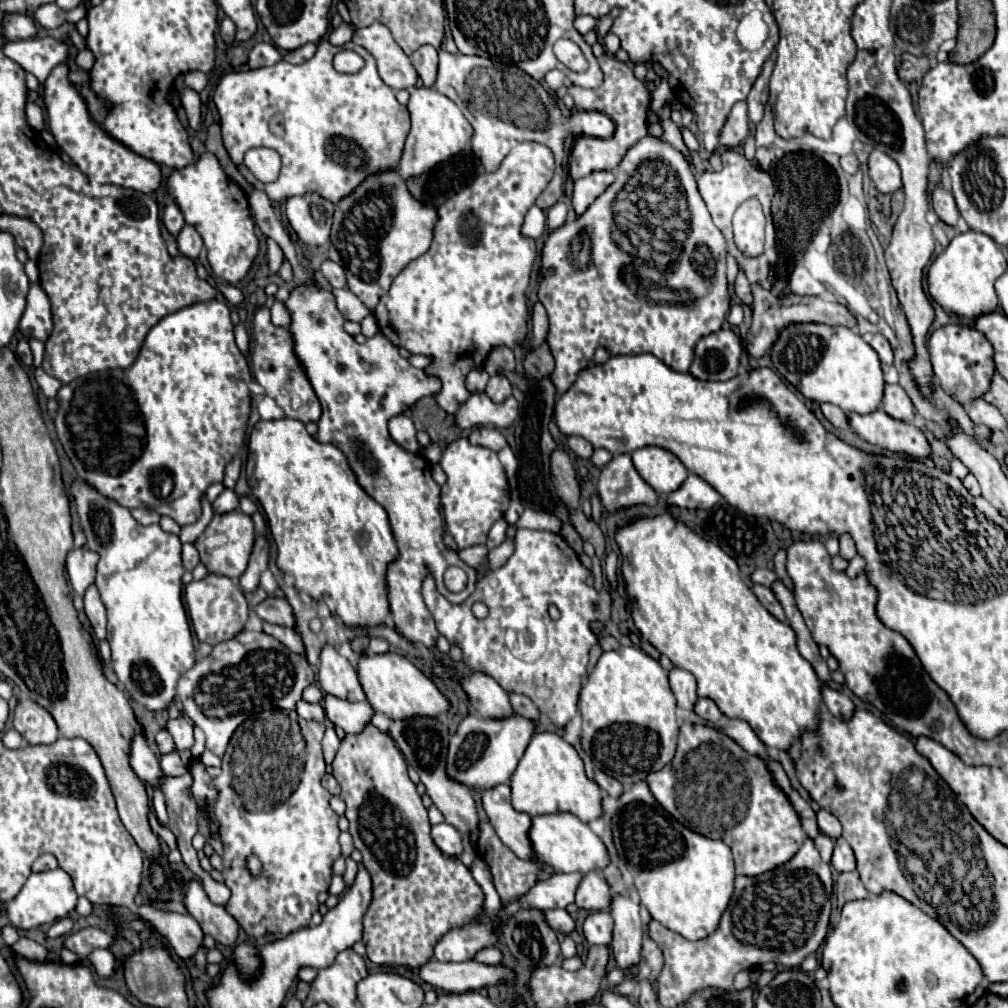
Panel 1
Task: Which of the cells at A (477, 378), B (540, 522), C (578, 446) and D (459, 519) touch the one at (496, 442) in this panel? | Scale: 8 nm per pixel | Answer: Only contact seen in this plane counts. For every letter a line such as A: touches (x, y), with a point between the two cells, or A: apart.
A: apart
B: apart
C: apart
D: touches (480, 445)

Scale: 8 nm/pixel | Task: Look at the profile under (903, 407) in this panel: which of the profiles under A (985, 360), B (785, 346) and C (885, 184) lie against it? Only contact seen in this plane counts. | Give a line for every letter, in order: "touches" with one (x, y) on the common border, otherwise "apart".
A: apart
B: touches (882, 396)
C: apart

